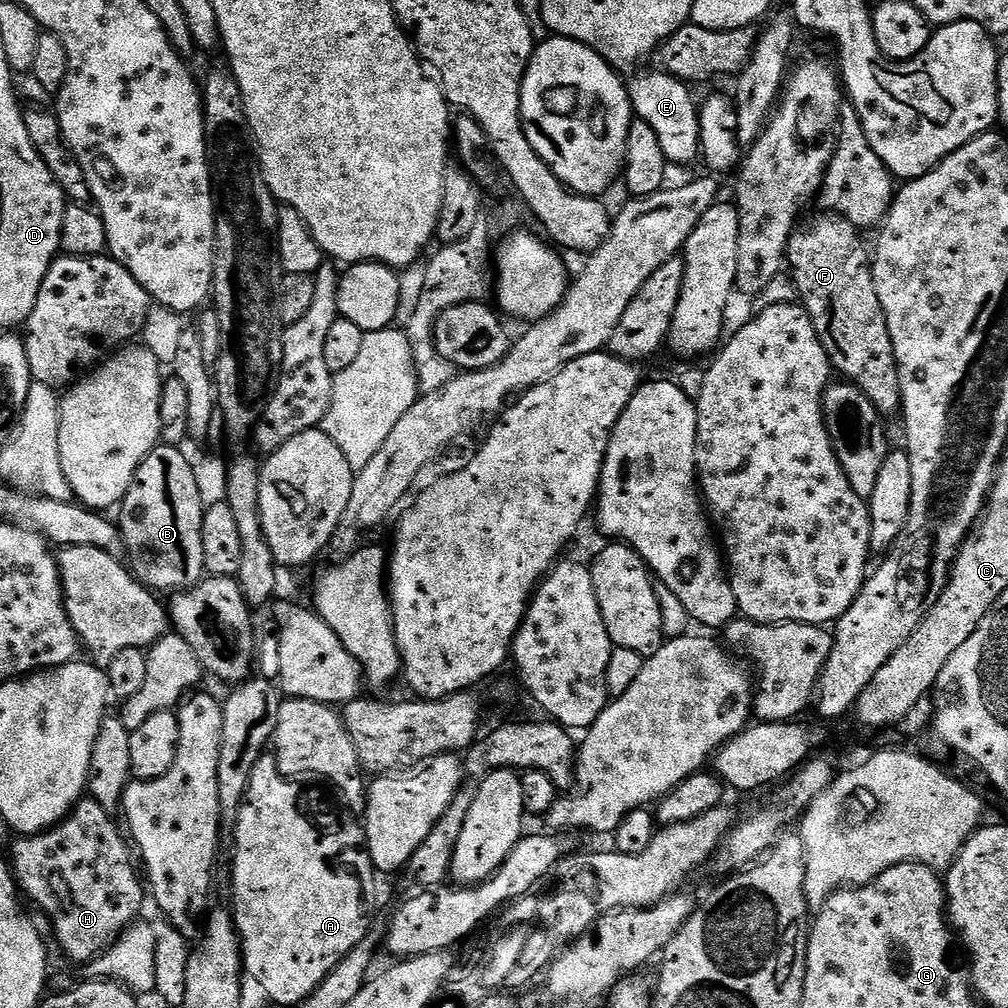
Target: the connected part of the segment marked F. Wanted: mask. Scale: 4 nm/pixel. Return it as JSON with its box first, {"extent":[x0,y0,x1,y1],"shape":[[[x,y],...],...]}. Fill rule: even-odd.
{"extent":[786,218,901,418],"shape":[[[828,218],[817,224],[808,224],[797,227],[788,243],[786,257],[787,267],[792,268],[792,280],[800,291],[799,299],[802,307],[808,311],[809,318],[814,322],[818,338],[831,360],[833,369],[840,372],[845,381],[851,382],[874,402],[874,406],[881,416],[891,418],[901,411],[900,379],[898,366],[894,358],[894,350],[890,342],[890,330],[886,326],[886,318],[882,306],[878,302],[878,294],[872,277],[872,256],[864,249],[860,241],[861,229],[855,228],[849,220],[843,218]]]}

